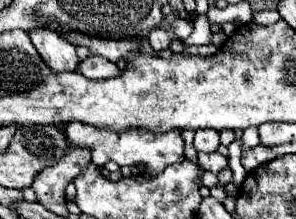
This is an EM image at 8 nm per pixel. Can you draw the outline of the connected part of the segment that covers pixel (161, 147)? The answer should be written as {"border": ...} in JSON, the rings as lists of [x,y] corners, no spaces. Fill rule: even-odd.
{"border":[[[67,124],[65,126],[65,136],[69,140],[71,146],[77,148],[87,148],[91,152],[91,162],[95,166],[105,166],[107,162],[117,162],[119,166],[135,166],[139,162],[143,162],[147,166],[147,176],[159,174],[159,170],[163,170],[169,164],[181,162],[183,156],[183,138],[179,130],[171,130],[167,134],[151,134],[151,132],[111,132],[111,130],[103,130],[103,128],[93,128],[87,124]]]}

